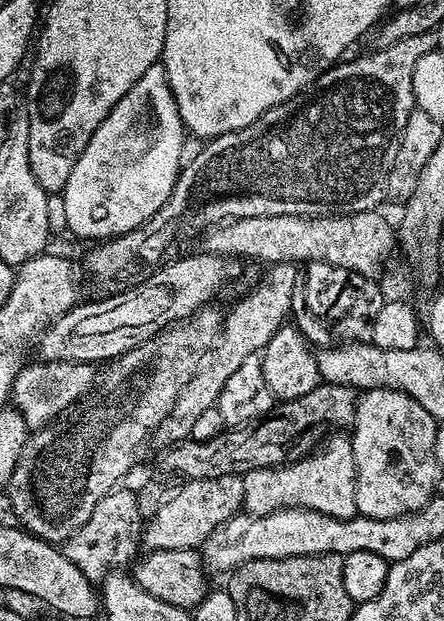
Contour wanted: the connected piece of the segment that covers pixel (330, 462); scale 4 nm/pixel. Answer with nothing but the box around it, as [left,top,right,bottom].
[242,434,357,520]

